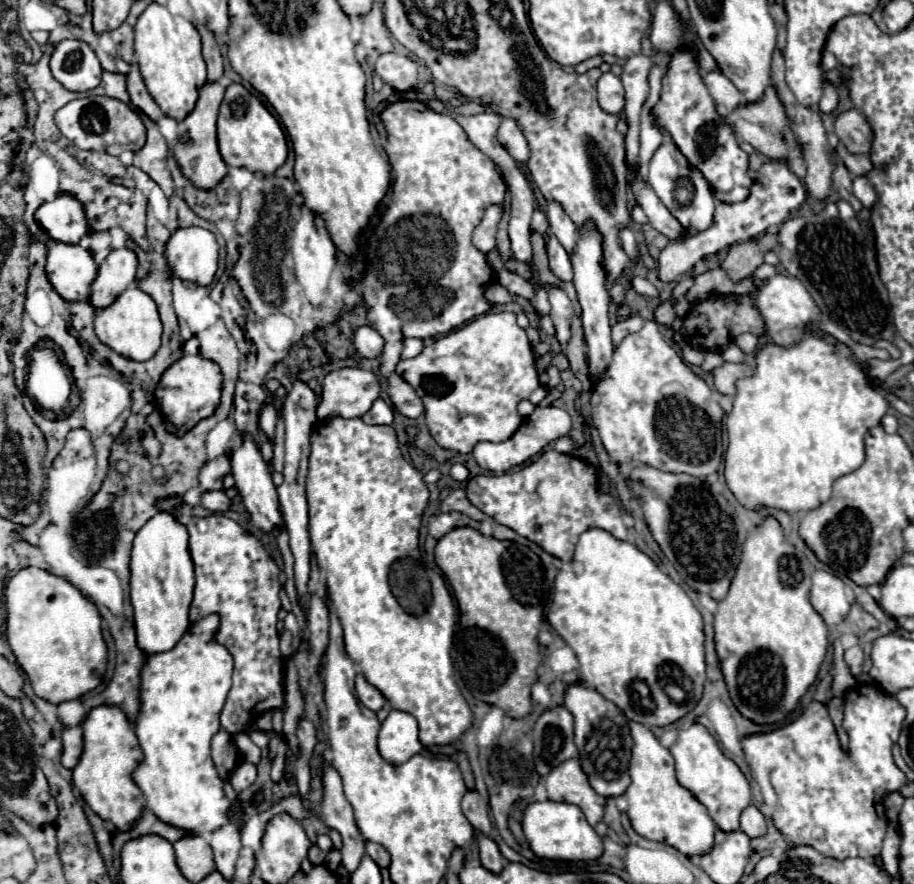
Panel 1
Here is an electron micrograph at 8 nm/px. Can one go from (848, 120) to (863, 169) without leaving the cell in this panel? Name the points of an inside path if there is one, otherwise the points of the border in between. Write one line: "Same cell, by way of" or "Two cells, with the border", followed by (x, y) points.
Two cells, with the border (837, 142), (841, 142), (844, 145), (844, 148), (853, 155), (870, 154)

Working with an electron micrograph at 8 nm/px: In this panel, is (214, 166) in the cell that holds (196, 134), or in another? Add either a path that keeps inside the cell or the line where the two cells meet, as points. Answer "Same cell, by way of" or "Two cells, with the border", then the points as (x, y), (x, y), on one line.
Same cell, by way of (204, 152)

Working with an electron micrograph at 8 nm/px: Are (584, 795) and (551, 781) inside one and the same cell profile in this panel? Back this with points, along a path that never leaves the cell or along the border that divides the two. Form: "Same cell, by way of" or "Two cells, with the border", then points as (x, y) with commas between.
Same cell, by way of (582, 791)

